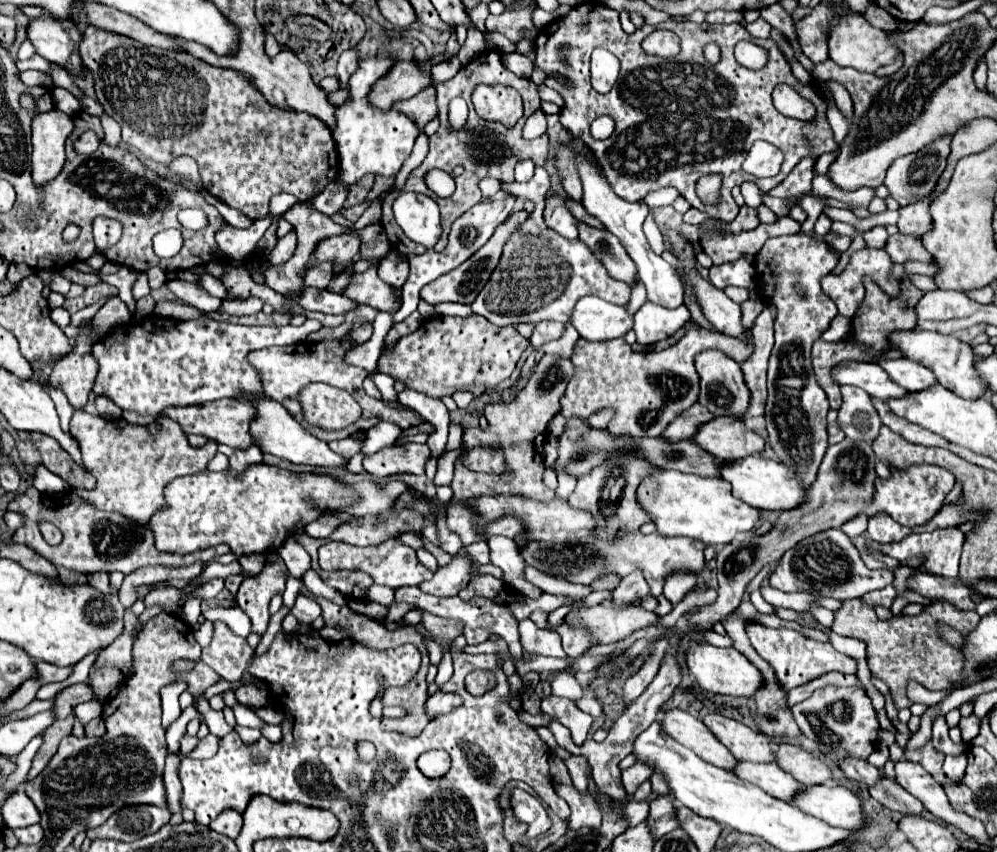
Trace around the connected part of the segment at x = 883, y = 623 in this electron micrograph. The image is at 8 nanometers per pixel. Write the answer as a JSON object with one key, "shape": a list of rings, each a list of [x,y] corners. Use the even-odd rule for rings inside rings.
{"shape":[[[847,600],[843,608],[837,610],[835,624],[831,630],[837,632],[839,636],[857,638],[867,644],[867,662],[869,662],[871,674],[875,674],[877,678],[889,684],[895,707],[900,710],[905,708],[905,700],[908,700],[906,689],[910,680],[915,680],[931,691],[954,691],[979,680],[981,670],[973,672],[965,680],[960,680],[961,670],[963,670],[963,648],[967,643],[967,636],[976,628],[979,621],[980,616],[973,614],[973,611],[957,610],[945,601],[930,604],[919,616],[899,616],[891,620],[879,620],[875,610],[863,600]],[[941,623],[963,634],[965,639],[963,646],[953,648],[939,638],[935,624]]]}

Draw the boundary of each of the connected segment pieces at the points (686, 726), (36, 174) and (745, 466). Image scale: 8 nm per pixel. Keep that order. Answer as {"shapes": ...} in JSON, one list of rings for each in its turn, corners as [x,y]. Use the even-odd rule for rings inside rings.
{"shapes":[[[[669,710],[661,724],[669,736],[697,752],[697,756],[701,756],[709,764],[715,764],[729,772],[733,772],[733,768],[737,766],[739,760],[731,756],[731,752],[713,736],[713,732],[709,732],[709,728],[705,728],[699,718],[683,710]]],[[[61,110],[37,112],[31,122],[33,130],[33,180],[45,184],[61,172],[66,160],[65,142],[73,132],[73,120]]],[[[747,456],[743,460],[723,464],[721,478],[731,482],[733,496],[761,510],[775,510],[775,512],[793,510],[805,502],[807,490],[801,484],[801,480],[797,480],[797,474],[793,472],[793,468],[785,468],[785,464],[775,462],[775,460],[767,460],[761,456]]]]}

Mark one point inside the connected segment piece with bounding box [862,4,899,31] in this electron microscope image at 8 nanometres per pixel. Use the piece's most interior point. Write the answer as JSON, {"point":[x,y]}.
{"point":[875,15]}

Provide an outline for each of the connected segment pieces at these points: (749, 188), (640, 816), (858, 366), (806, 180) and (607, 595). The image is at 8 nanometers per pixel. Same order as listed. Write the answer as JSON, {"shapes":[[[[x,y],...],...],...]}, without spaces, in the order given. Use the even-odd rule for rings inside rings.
{"shapes":[[[[753,182],[741,184],[741,194],[743,194],[747,206],[751,206],[751,208],[759,208],[761,206],[761,190]]],[[[651,792],[647,800],[643,800],[643,802],[631,800],[631,802],[623,808],[623,814],[625,814],[625,818],[629,820],[629,826],[637,826],[639,822],[643,822],[643,820],[649,816],[649,804],[651,804],[655,798],[657,798],[657,794]]],[[[845,362],[833,368],[833,378],[839,384],[857,386],[879,400],[893,400],[909,394],[909,390],[901,388],[899,384],[893,384],[893,380],[889,380],[889,374],[879,364]]],[[[805,158],[803,162],[799,162],[793,172],[781,182],[781,186],[775,190],[769,192],[769,196],[779,196],[779,198],[791,198],[791,196],[797,196],[797,194],[803,194],[803,192],[809,192],[811,190],[811,180],[813,180],[815,174],[813,164],[815,164],[815,158]]],[[[594,591],[584,598],[586,606],[595,606],[604,602],[611,602],[612,591]]]]}

